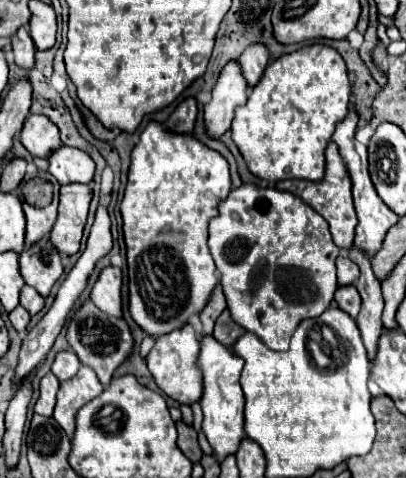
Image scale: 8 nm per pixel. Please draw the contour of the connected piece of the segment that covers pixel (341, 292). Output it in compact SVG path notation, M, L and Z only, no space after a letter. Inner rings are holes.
M353 285L339 287L335 291L335 301L343 311L347 311L353 317L357 317L359 309L361 309L361 297L359 297L359 293L357 293L357 289Z

